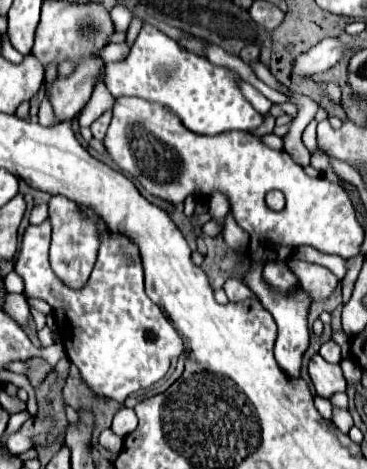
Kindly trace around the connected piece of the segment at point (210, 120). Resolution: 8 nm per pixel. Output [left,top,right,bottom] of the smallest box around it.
[104,27,264,135]

